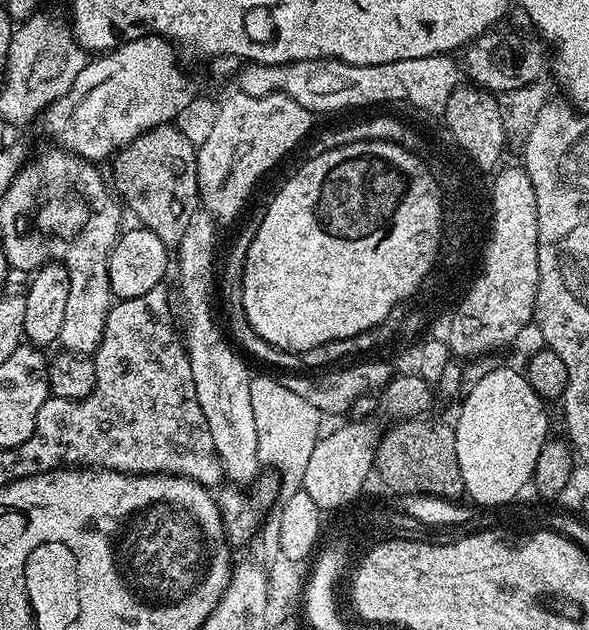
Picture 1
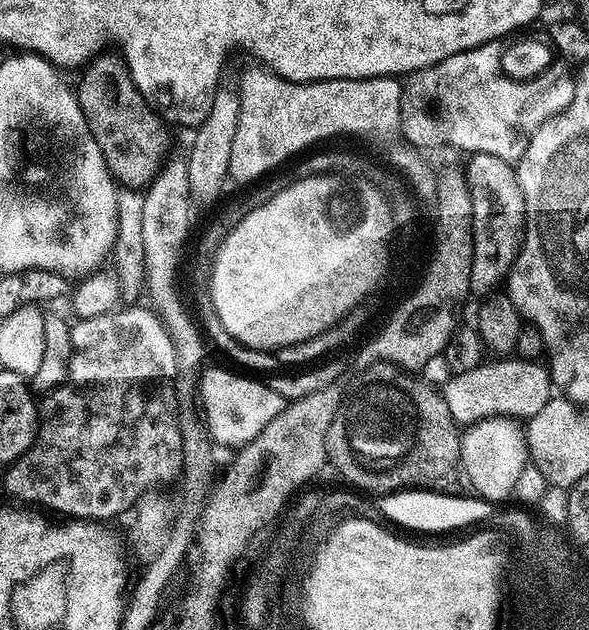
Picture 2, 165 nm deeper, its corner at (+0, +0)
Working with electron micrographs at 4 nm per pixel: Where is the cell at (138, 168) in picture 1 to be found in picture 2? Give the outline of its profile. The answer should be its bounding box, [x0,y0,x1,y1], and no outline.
[75,53,170,190]

